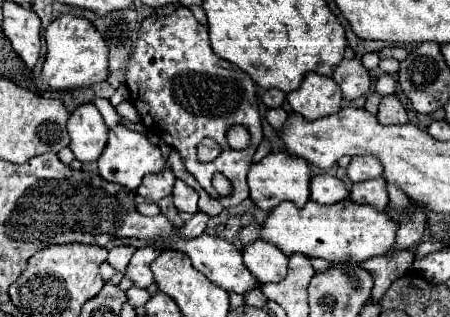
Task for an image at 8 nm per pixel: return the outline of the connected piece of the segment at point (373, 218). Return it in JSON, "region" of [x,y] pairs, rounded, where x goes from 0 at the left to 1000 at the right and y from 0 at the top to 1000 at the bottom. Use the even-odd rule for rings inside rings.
{"region":[[[687,631],[678,656],[660,656],[651,637],[624,637],[576,713],[576,751],[620,776],[638,808],[673,801],[682,814],[718,814],[736,833],[807,826],[829,808],[851,808],[873,776],[882,732],[882,707],[856,669],[776,631],[731,650]]]}

